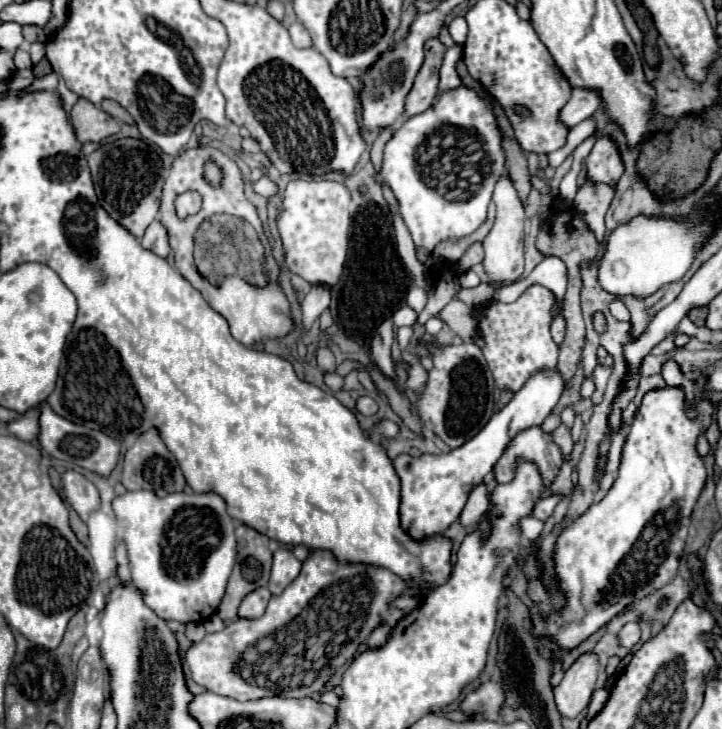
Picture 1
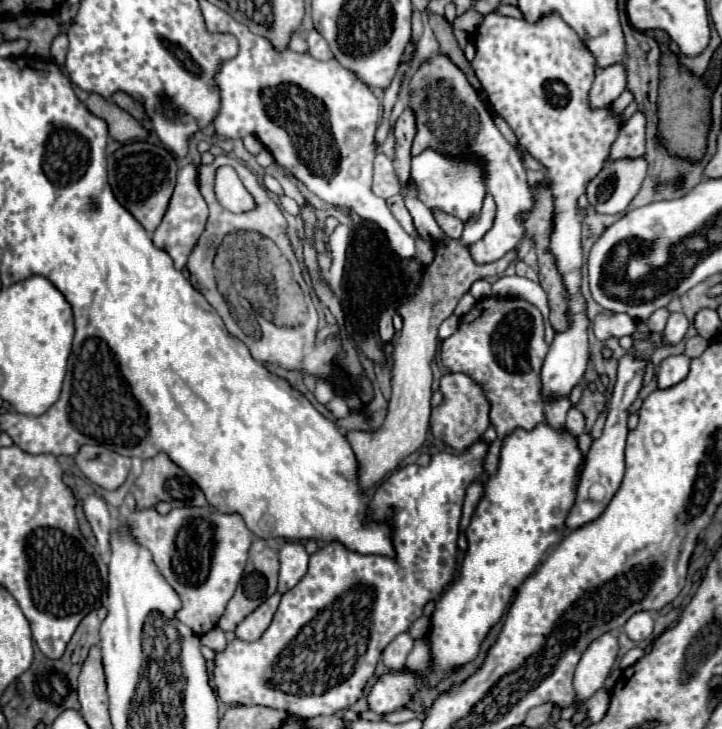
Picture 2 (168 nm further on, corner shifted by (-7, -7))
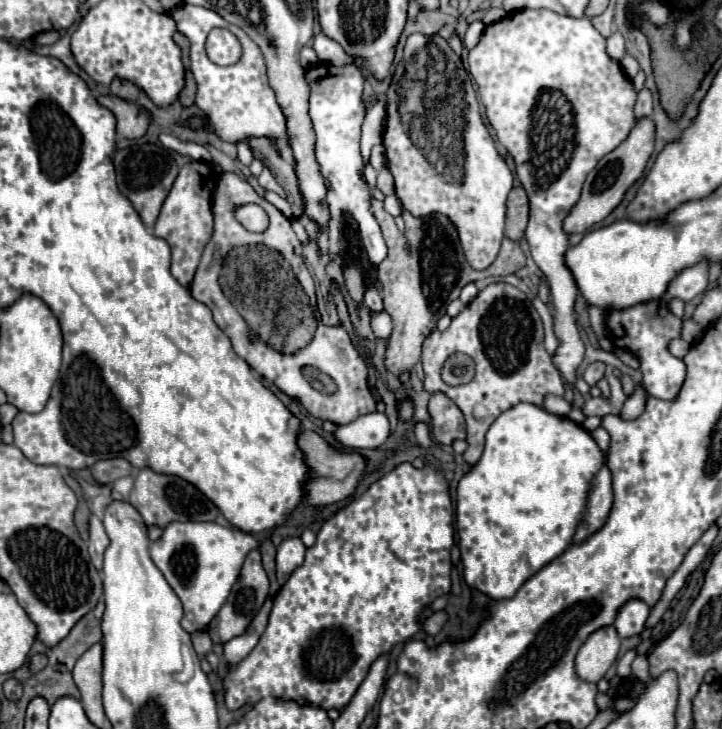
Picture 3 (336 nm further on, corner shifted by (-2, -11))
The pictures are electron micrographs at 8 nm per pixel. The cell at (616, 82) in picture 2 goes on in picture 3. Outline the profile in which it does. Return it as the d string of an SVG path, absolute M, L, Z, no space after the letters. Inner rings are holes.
M615 31L615 33L611 33L607 37L607 53L613 59L617 59L617 61L623 59L623 55L625 55L625 41L623 41L623 35L619 31Z

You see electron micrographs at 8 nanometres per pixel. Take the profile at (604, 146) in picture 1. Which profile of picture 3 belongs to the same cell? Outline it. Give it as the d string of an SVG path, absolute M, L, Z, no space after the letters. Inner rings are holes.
M643 87L639 91L639 97L637 97L637 103L635 103L635 115L637 117L649 117L653 113L653 95L647 87Z

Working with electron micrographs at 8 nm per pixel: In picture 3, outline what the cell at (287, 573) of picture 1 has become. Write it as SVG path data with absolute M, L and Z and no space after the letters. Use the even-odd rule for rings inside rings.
M289 537L277 547L277 581L283 585L289 575L303 563L305 559L305 545L299 537Z

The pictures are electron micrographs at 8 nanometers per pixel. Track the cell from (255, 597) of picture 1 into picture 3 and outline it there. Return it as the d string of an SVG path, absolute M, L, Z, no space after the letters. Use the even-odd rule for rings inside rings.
M271 597L265 601L265 605L259 609L259 613L255 615L255 619L251 621L251 625L247 627L247 631L235 639L231 639L229 643L223 645L223 657L229 665L237 665L239 661L243 661L251 649L257 645L259 637L263 635L265 627L267 627L267 619L269 619L269 611L271 611Z

